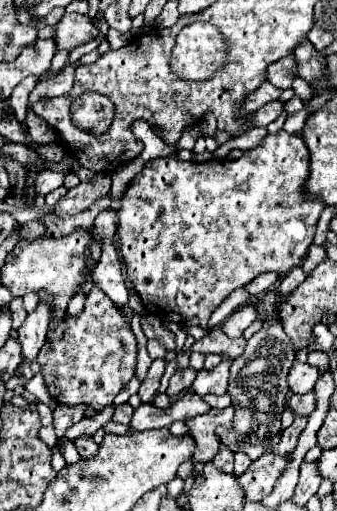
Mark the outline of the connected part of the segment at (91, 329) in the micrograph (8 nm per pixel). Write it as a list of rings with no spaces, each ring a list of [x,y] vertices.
[[[97,287],[91,289],[85,309],[75,317],[63,315],[56,319],[50,292],[42,290],[37,295],[49,306],[50,322],[55,323],[55,328],[47,331],[47,341],[37,357],[49,395],[63,405],[87,403],[101,411],[135,375],[137,341],[131,325],[125,321],[123,311]]]

